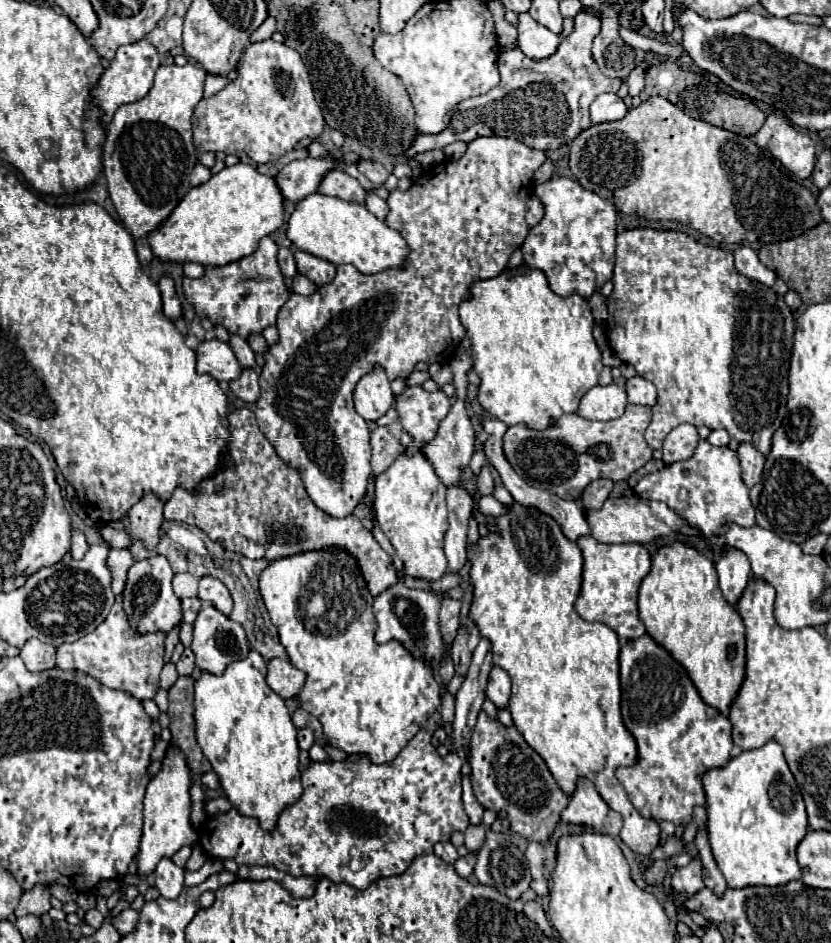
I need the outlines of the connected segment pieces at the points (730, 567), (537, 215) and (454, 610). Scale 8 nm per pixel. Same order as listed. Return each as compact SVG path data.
M726 547L720 559L716 561L716 571L720 577L720 589L724 599L736 607L740 601L740 595L744 593L744 587L748 587L750 579L750 563L746 555L738 549Z
M530 197L530 199L526 201L526 205L528 205L528 211L526 211L526 223L528 223L530 227L534 227L534 225L544 217L542 203L540 203L536 197Z
M438 593L438 597L442 599L442 609L440 609L440 629L444 635L444 643L452 643L452 639L456 639L456 631L460 629L460 601L452 601L446 599L444 593Z

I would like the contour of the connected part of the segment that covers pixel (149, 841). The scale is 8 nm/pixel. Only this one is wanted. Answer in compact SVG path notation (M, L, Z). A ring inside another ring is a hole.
M172 747L162 765L162 771L150 779L144 797L144 835L138 853L138 873L146 877L152 875L160 859L172 857L180 847L194 845L198 841L198 835L190 825L190 771L184 755Z

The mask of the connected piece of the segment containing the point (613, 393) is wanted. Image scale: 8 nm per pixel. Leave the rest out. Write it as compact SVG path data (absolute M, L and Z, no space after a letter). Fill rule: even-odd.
M616 383L596 385L582 397L578 413L584 419L610 421L610 419L618 419L624 413L626 403L628 403L626 391Z

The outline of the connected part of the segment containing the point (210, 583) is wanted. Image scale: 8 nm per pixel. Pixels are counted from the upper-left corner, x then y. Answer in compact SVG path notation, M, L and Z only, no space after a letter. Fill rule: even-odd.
M202 577L198 587L198 599L204 603L210 603L224 615L230 615L232 611L232 595L230 591L216 579L216 577Z

